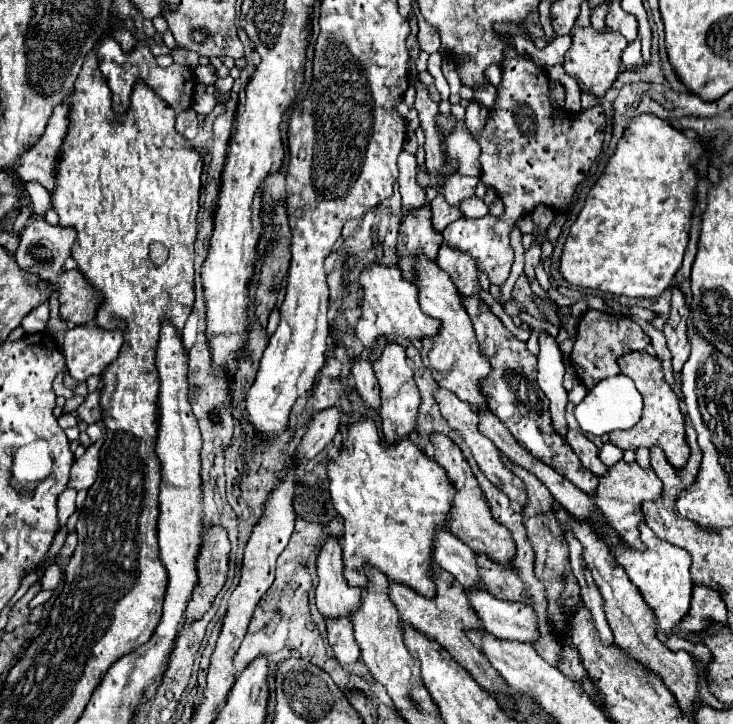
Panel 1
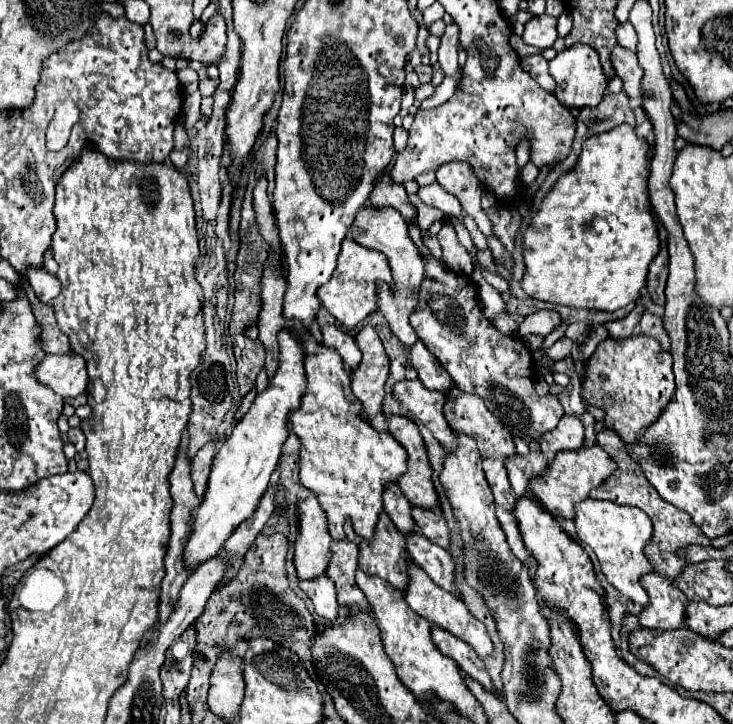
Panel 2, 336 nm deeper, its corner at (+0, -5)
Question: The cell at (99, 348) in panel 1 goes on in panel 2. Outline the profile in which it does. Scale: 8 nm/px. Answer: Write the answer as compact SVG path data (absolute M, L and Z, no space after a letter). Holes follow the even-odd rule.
M79 355L43 357L43 361L35 367L35 377L39 383L49 385L63 399L81 395L89 385L85 361Z

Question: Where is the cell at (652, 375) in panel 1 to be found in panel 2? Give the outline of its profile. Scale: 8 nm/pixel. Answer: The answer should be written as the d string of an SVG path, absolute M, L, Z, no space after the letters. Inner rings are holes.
M631 335L625 339L605 339L603 343L597 345L595 353L587 361L587 371L585 379L581 381L581 399L585 399L587 405L595 405L605 411L605 427L613 429L627 445L637 441L637 435L659 417L659 409L667 405L671 399L671 393L675 389L673 381L673 371L671 371L673 359L669 351L663 351L659 341L647 335Z

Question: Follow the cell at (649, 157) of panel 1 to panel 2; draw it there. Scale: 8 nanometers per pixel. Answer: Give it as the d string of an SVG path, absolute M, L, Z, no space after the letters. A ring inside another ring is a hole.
M619 125L611 131L589 137L583 143L575 167L557 179L523 233L521 245L525 275L521 287L529 297L575 309L597 309L609 313L641 297L639 291L647 283L647 267L659 251L659 237L655 237L655 221L647 193L647 149L647 141L637 137L635 129L629 125Z

